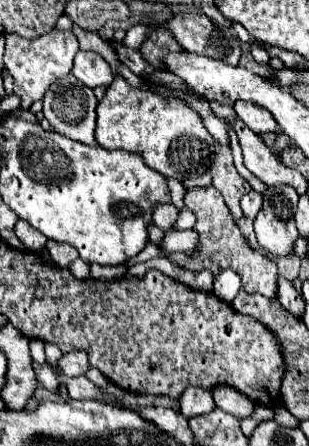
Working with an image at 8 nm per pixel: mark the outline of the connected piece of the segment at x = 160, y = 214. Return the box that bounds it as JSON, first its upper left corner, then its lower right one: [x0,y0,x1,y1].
[154,205,180,233]

